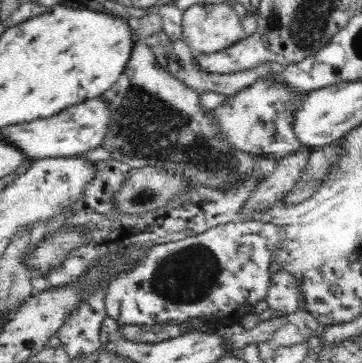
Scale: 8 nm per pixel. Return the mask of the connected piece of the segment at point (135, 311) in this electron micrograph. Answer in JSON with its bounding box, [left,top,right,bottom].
[103,220,301,330]

